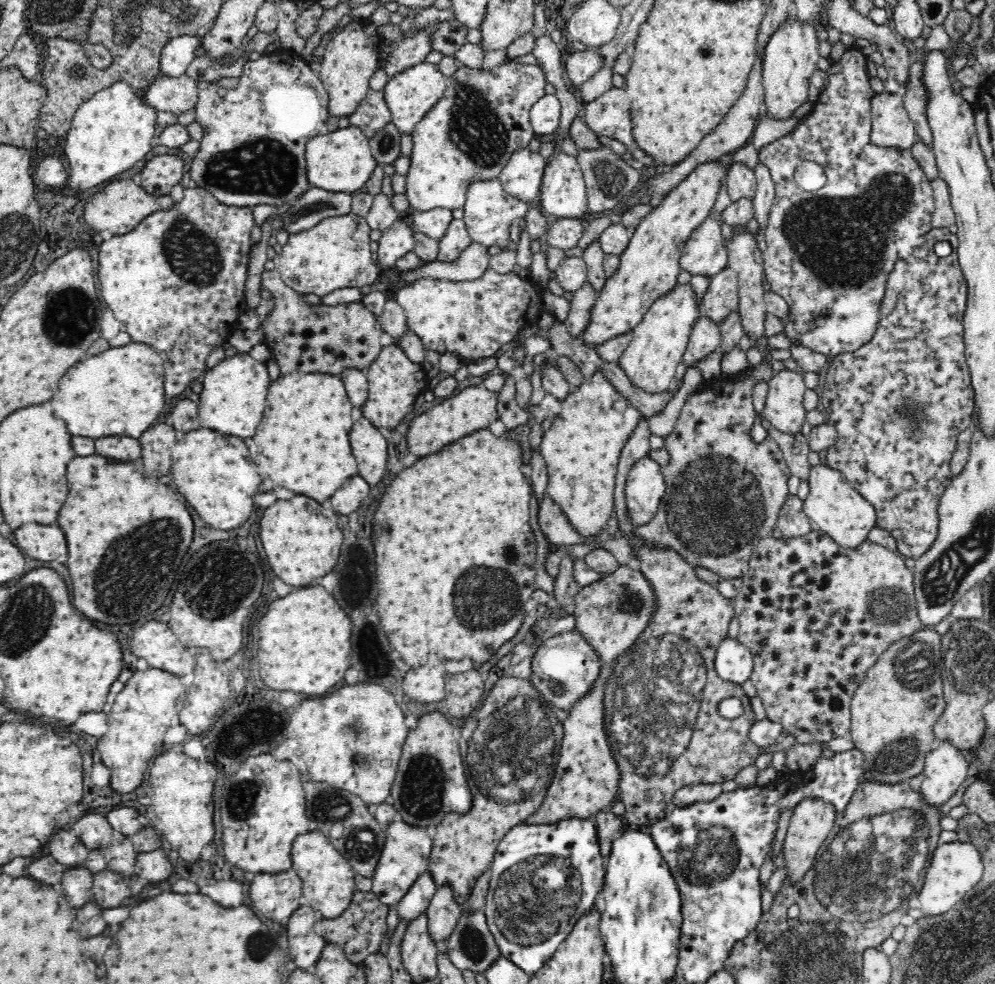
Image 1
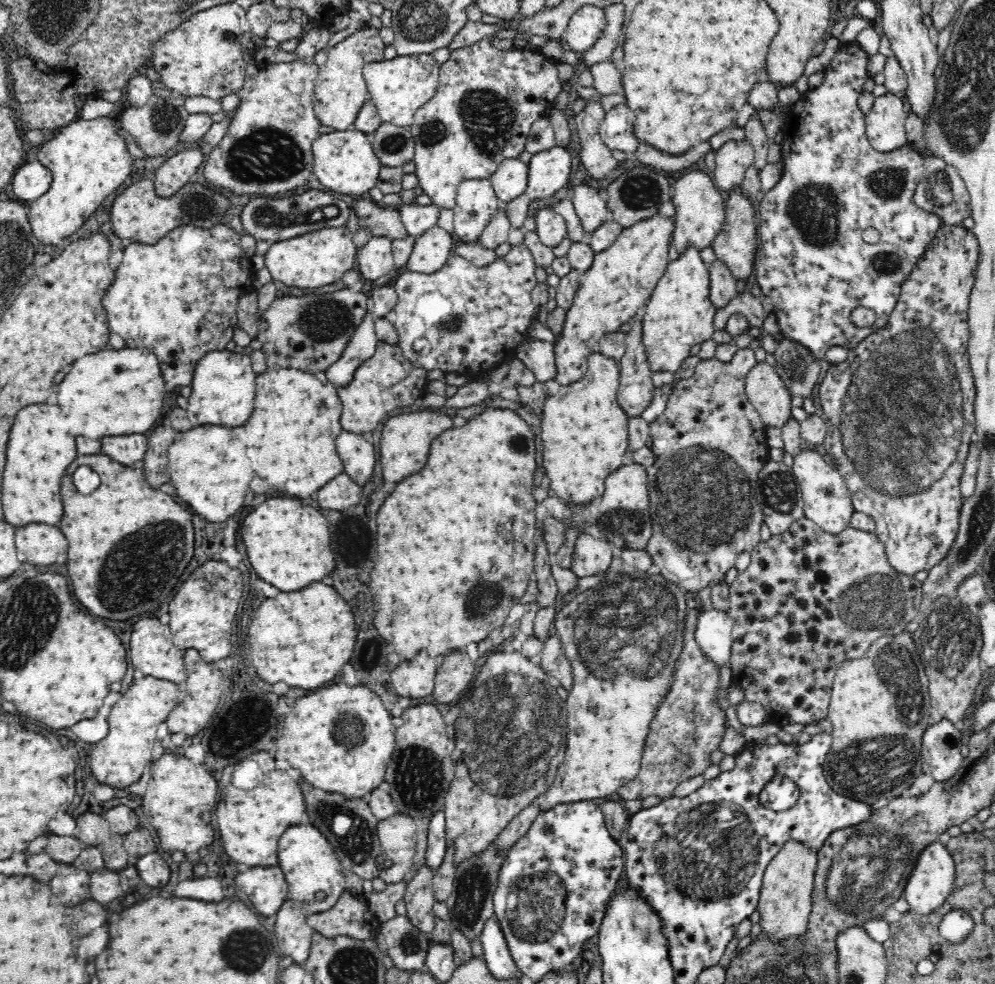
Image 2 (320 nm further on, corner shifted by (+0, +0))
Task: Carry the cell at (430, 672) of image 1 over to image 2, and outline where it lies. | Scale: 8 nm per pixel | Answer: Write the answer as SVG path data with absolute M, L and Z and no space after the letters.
M424 650L418 652L416 658L400 662L390 671L392 686L400 696L422 698L432 694L434 676L436 676L439 660L428 656Z

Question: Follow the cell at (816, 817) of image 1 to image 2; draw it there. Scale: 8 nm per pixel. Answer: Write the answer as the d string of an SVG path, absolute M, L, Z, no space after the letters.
M788 841L765 868L757 910L760 929L772 943L799 937L807 931L816 869L817 854L810 853L798 841Z

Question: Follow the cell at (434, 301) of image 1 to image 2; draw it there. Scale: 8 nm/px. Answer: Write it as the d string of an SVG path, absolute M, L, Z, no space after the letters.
M522 242L511 246L504 256L486 266L474 266L463 256L451 254L444 266L432 274L405 271L398 275L393 284L398 293L398 300L393 308L396 313L393 326L402 354L416 368L426 372L459 372L469 379L477 379L495 364L511 360L518 344L528 337L530 320L535 316L532 288L536 286L537 279L534 266L532 253Z

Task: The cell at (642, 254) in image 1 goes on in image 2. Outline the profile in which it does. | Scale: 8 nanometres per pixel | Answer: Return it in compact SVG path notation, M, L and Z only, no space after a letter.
M658 213L653 217L638 221L634 226L623 228L620 236L606 250L595 253L590 268L580 272L572 304L566 310L562 331L556 335L553 342L556 363L554 380L560 386L578 382L588 370L588 356L596 350L597 342L604 335L619 331L622 324L629 323L640 311L639 309L644 308L670 262L668 244L670 244L672 230L674 230L674 218L666 218Z

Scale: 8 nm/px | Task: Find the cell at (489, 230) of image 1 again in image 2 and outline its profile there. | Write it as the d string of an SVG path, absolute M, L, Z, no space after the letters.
M489 179L464 180L457 189L454 204L454 237L461 242L473 242L500 204Z

